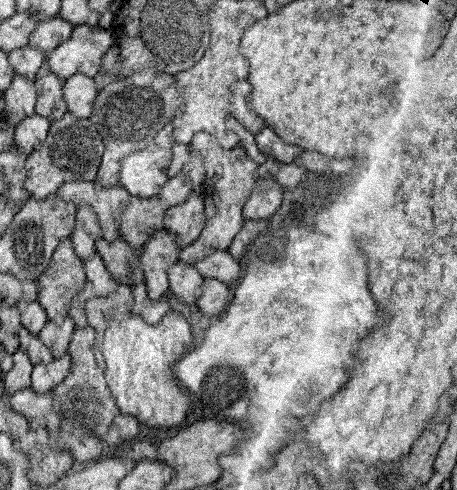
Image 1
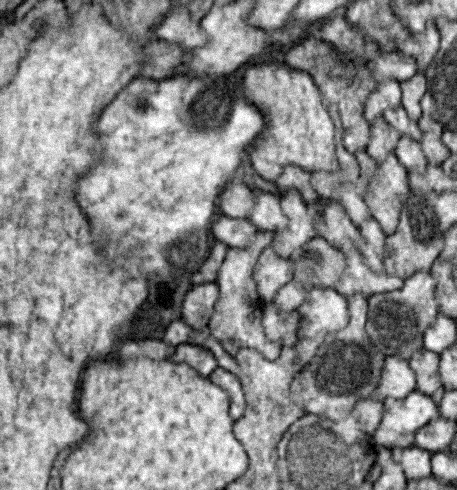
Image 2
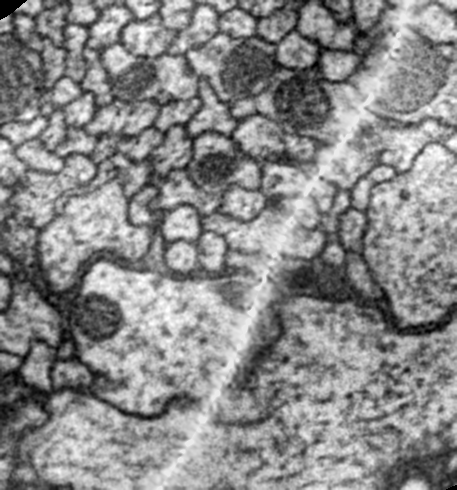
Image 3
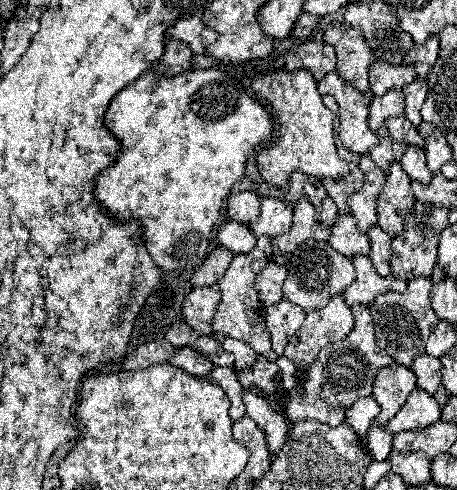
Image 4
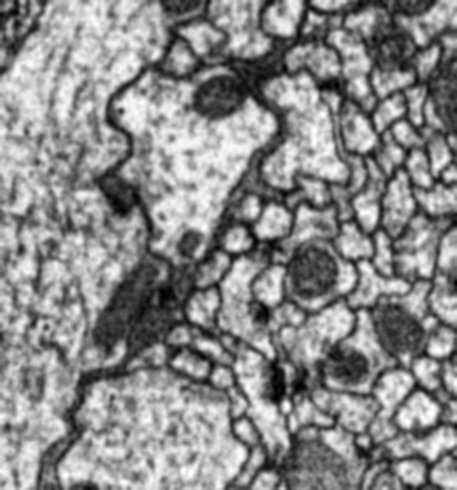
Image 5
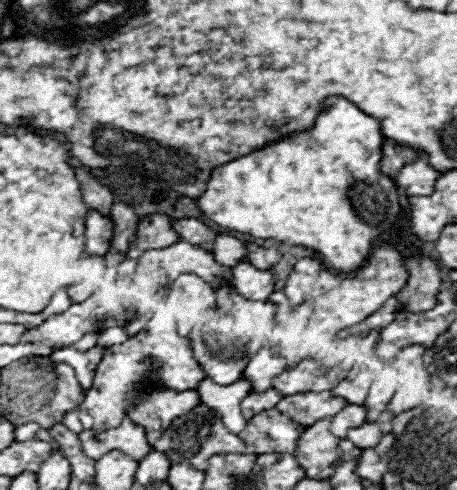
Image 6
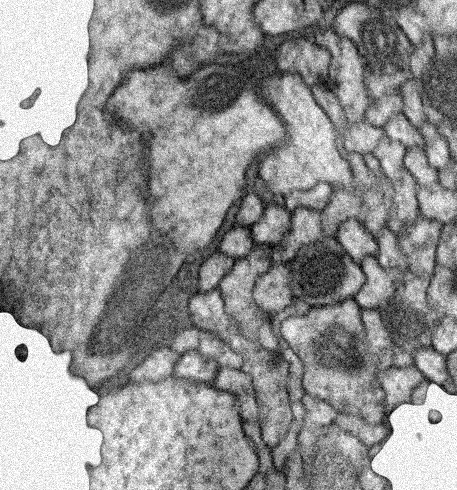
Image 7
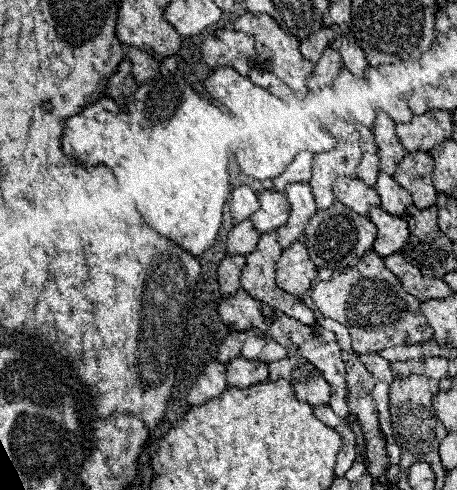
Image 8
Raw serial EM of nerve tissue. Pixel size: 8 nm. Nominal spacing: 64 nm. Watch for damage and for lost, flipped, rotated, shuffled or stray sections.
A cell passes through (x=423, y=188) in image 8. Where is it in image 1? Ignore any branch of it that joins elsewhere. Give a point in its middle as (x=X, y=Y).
(x=25, y=249)

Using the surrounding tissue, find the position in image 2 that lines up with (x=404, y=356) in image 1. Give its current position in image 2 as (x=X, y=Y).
(x=40, y=156)

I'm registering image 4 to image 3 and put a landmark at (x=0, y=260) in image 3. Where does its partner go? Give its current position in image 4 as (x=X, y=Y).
(x=299, y=31)

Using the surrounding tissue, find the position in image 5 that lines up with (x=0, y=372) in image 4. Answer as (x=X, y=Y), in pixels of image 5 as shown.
(x=0, y=372)

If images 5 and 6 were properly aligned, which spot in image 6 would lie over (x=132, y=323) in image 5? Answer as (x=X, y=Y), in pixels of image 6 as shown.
(x=125, y=166)

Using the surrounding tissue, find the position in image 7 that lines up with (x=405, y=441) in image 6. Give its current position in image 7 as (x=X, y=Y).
(x=449, y=111)

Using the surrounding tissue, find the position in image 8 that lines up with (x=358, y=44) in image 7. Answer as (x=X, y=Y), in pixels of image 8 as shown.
(x=274, y=14)

